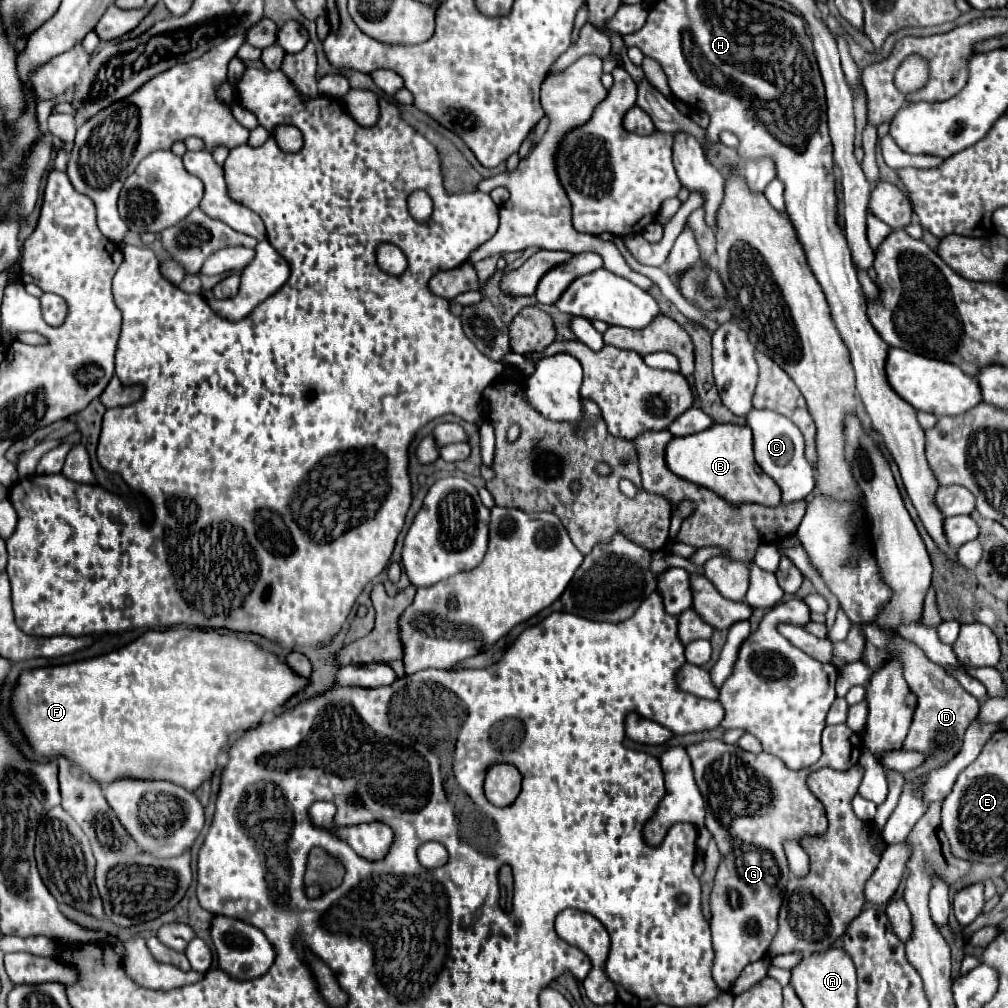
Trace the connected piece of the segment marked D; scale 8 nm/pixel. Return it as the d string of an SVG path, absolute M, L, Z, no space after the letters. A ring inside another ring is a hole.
M862 626L862 628L866 634L866 650L864 650L862 660L874 672L880 670L888 660L900 660L902 670L904 670L904 680L906 680L908 688L918 696L918 706L914 710L912 726L904 740L904 750L916 750L916 752L926 754L926 764L918 770L904 774L904 778L918 778L938 766L944 766L954 754L958 754L964 732L980 710L978 700L972 694L968 694L958 684L956 678L952 678L940 666L930 662L918 646L904 642L904 638L900 638L900 636L886 634L886 630L880 630L878 626Z

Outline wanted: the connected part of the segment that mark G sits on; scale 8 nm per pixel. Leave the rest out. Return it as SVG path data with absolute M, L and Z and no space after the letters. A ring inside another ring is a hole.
M846 724L826 726L820 762L800 770L790 770L780 758L766 752L754 758L754 754L722 740L706 740L690 746L686 752L706 804L706 828L714 834L724 856L710 894L710 928L714 948L712 978L716 986L728 990L746 964L766 956L776 936L782 894L788 882L784 842L794 840L800 844L806 836L822 836L826 832L826 810L808 790L806 776L824 766L848 770L860 758L860 740Z

